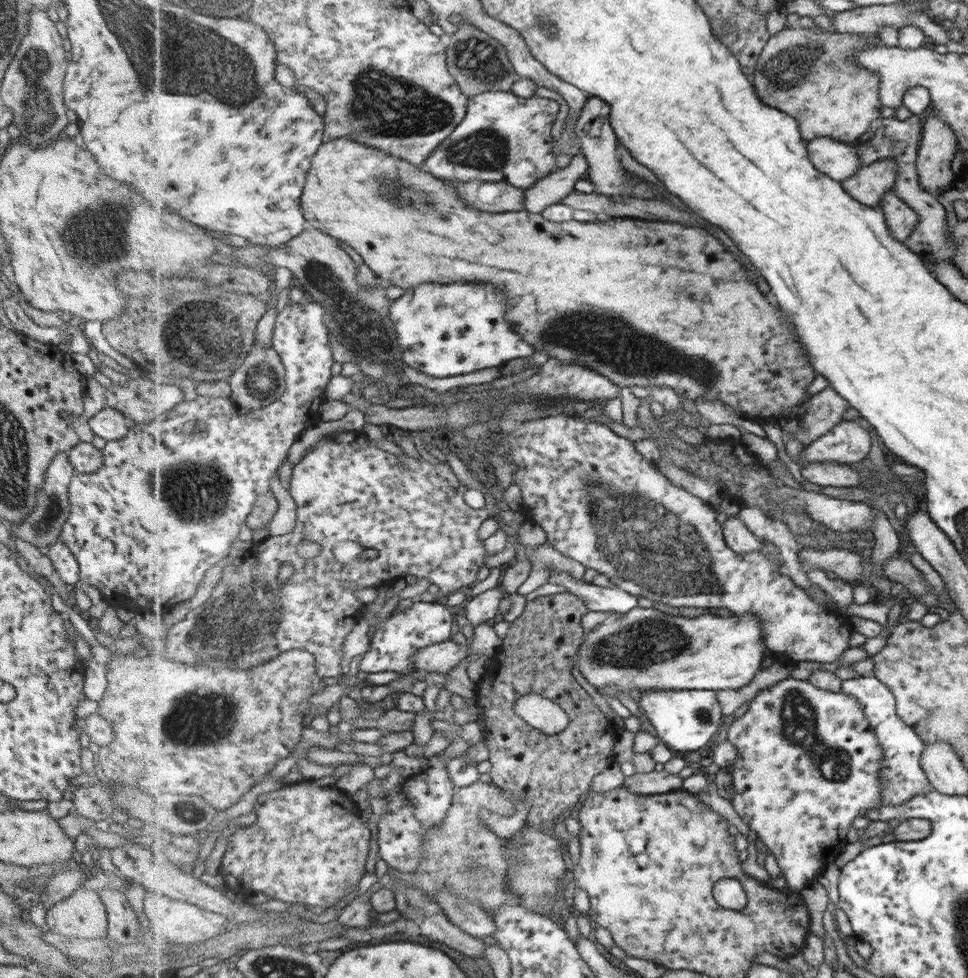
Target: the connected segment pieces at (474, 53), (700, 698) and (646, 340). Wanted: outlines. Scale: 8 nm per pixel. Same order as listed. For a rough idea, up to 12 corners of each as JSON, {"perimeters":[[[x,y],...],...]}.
{"perimeters":[[[456,25],[450,73],[469,98],[521,78],[503,44]],[[651,689],[638,704],[675,754],[712,745],[715,690]],[[323,142],[310,226],[549,359],[758,422],[817,378],[703,227],[485,212]]]}

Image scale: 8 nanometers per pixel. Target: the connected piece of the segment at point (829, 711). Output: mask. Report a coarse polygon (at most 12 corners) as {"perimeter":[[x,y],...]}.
{"perimeter":[[792,677],[733,721],[733,808],[802,891],[881,807],[852,696]]}

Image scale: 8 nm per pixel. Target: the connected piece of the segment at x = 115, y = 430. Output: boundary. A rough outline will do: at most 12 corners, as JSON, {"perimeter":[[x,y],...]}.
{"perimeter":[[107,406],[87,421],[93,435],[106,441],[125,437],[130,424]]}

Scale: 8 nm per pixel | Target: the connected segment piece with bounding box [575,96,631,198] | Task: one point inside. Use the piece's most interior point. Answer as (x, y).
(594, 129)

